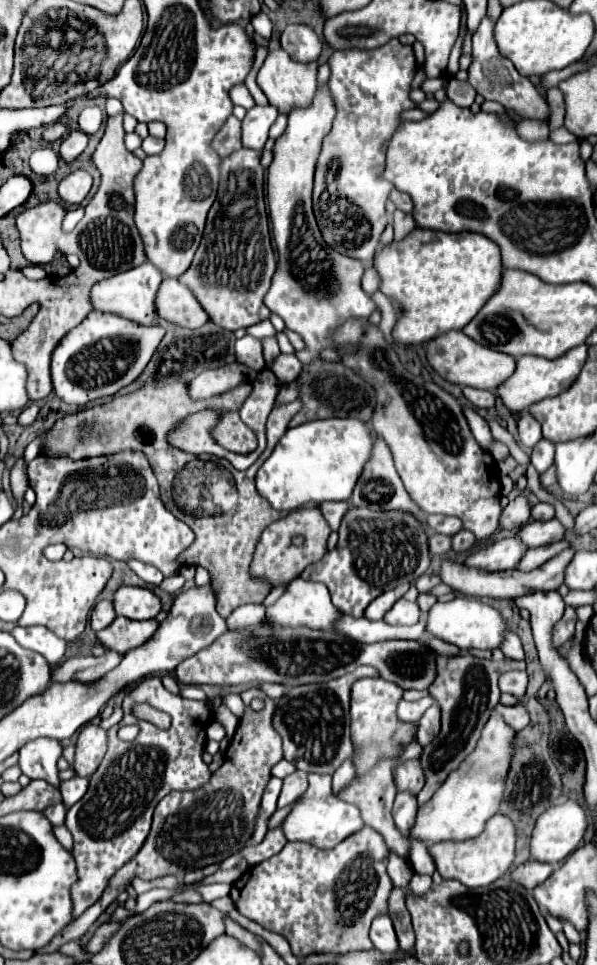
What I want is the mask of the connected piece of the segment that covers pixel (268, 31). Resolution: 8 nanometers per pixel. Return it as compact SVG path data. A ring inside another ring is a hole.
M258 13L254 19L251 19L251 24L254 25L254 29L256 29L256 33L258 33L260 37L270 39L270 35L272 35L272 21L268 19L268 15Z

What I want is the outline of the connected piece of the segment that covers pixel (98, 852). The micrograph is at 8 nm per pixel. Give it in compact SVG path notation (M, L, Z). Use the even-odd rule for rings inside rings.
M146 677L136 683L136 687L126 695L124 719L108 729L108 751L100 767L90 777L90 787L86 797L72 805L66 813L66 827L74 837L74 859L78 881L70 889L74 901L74 917L80 917L92 903L98 901L108 885L108 879L128 863L150 831L152 813L158 801L170 791L192 791L208 783L210 769L202 761L202 751L206 743L206 727L212 721L212 711L206 701L192 701L170 693L160 677ZM148 703L150 707L164 711L172 717L170 729L158 729L156 725L134 717L134 705ZM122 725L138 725L140 735L132 743L118 739L118 729Z

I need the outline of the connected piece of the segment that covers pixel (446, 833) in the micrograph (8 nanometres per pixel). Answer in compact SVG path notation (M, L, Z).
M494 711L484 725L482 739L478 741L474 753L468 755L462 765L448 775L446 783L430 797L430 801L426 801L426 805L420 805L416 821L410 827L410 839L418 837L430 845L438 841L464 841L480 835L486 821L496 815L502 801L508 761L512 757L512 737L514 729L506 725L498 711Z

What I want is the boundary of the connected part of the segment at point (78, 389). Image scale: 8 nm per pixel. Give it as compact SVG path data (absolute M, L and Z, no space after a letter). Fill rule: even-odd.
M92 311L82 325L74 327L68 337L62 337L50 363L52 387L60 401L84 407L90 401L110 397L130 385L148 365L164 329L160 325L138 325L112 313Z

